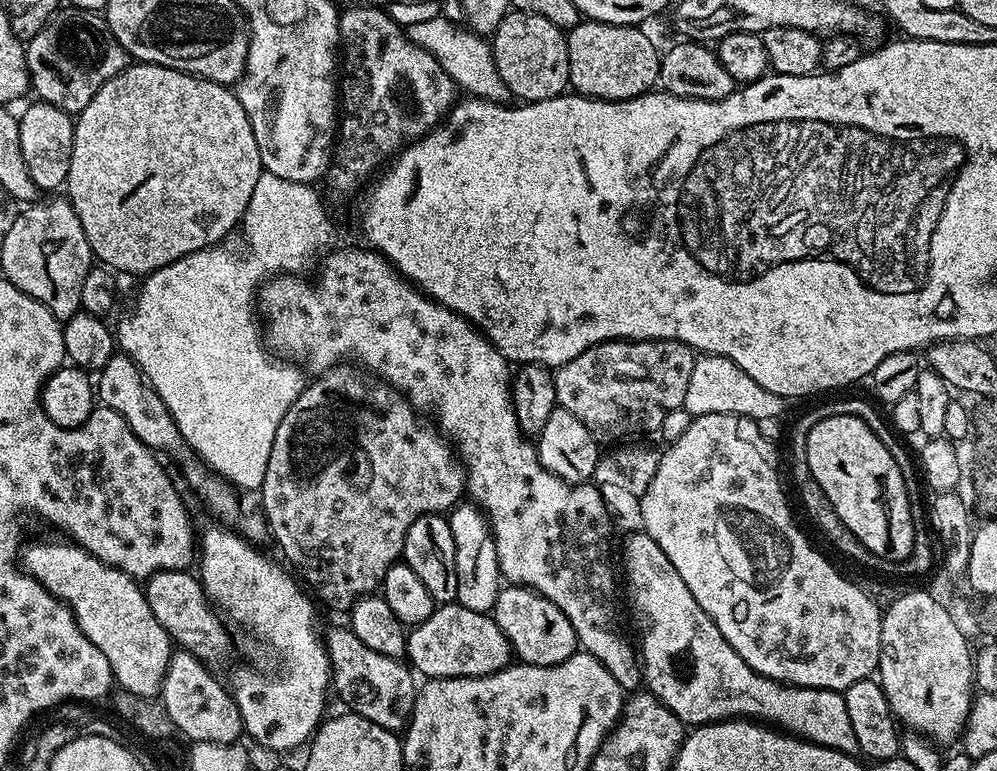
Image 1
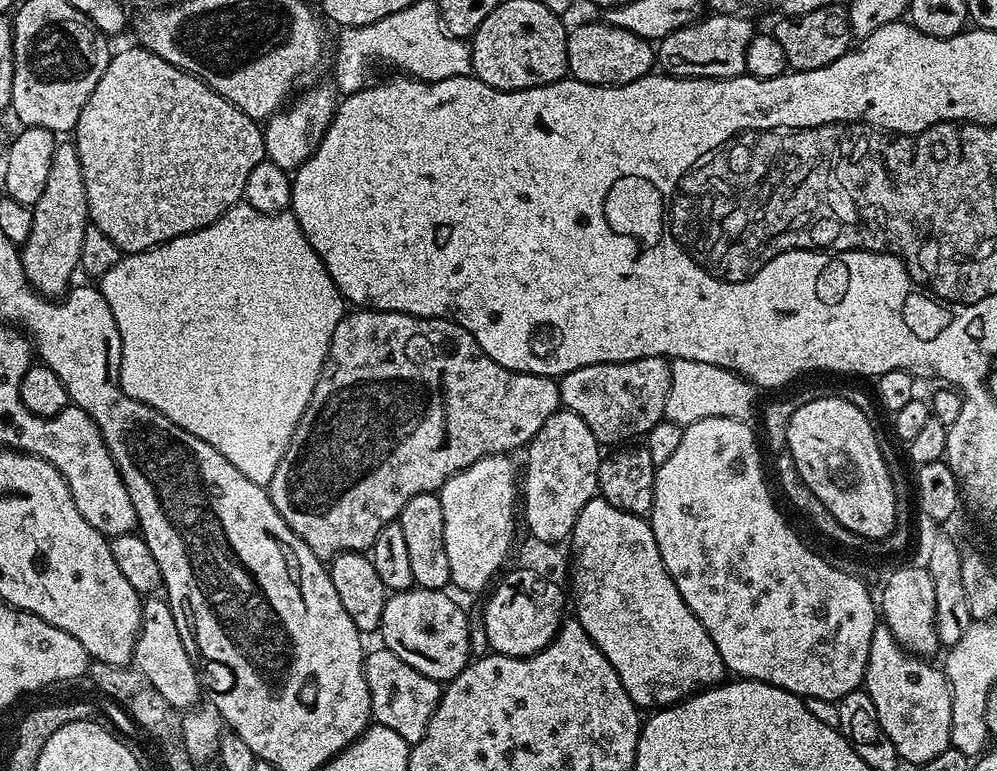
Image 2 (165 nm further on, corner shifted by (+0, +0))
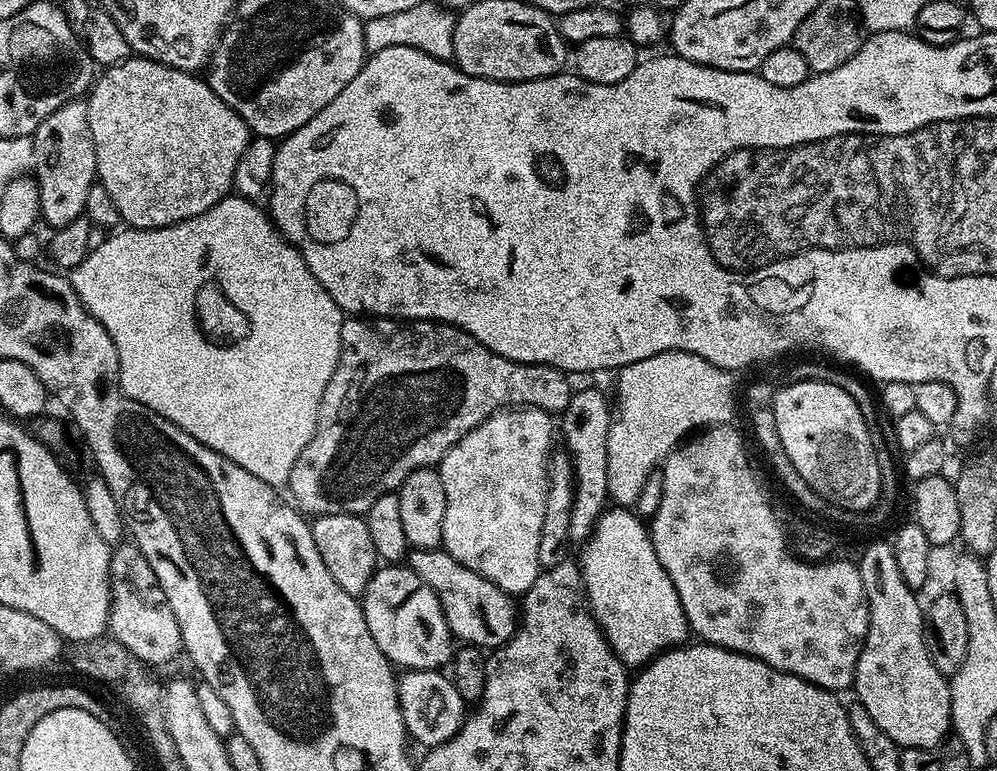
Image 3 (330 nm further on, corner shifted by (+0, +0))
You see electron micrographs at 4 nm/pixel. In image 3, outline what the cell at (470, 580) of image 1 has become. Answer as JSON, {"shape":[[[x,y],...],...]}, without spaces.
{"shape":[[[513,406],[507,410],[496,412],[490,418],[482,421],[477,428],[470,430],[457,444],[440,459],[438,471],[442,478],[442,490],[446,490],[446,518],[442,522],[442,534],[444,551],[449,552],[462,566],[474,570],[482,578],[494,582],[503,592],[513,598],[523,597],[525,592],[534,586],[534,582],[541,574],[540,563],[538,562],[538,538],[542,538],[542,518],[546,518],[546,498],[548,497],[548,462],[550,453],[553,451],[552,428],[554,432],[554,420],[549,413],[541,408],[526,408]]]}

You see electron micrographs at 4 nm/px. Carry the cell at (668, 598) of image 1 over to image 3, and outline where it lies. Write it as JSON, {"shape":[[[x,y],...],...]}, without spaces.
{"shape":[[[624,506],[609,507],[598,517],[596,529],[581,548],[584,549],[578,555],[578,563],[588,609],[592,611],[606,642],[612,647],[612,653],[624,663],[625,668],[639,670],[657,654],[673,646],[683,645],[689,639],[688,619],[682,610],[678,590],[674,590],[670,574],[666,574],[666,570],[662,570],[662,562],[658,562],[649,525],[635,511]]]}

